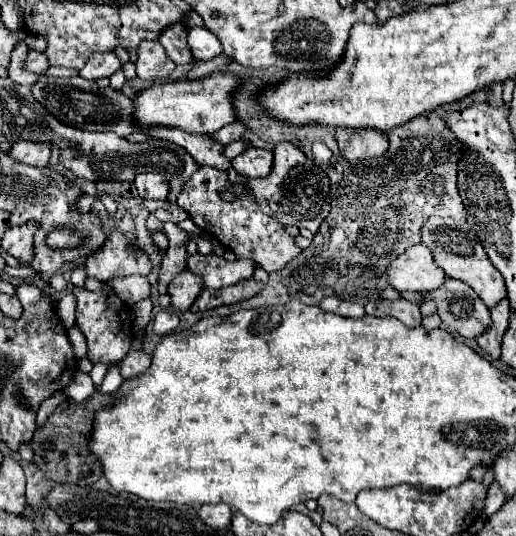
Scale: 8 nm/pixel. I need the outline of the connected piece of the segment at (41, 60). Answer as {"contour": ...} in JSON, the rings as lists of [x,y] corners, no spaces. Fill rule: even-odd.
{"contour":[[[29,51],[24,67],[32,73],[44,73],[48,69],[48,61],[44,53]]]}

